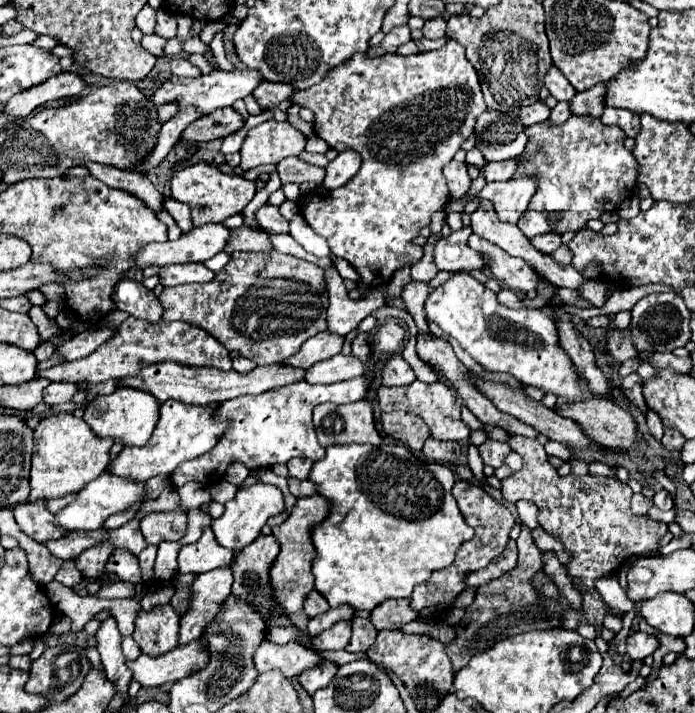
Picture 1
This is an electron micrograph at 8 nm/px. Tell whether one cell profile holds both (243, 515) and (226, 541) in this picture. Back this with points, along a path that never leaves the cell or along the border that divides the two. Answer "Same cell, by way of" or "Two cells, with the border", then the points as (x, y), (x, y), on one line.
Same cell, by way of (232, 527)

